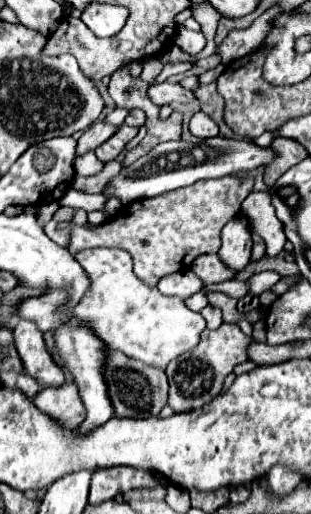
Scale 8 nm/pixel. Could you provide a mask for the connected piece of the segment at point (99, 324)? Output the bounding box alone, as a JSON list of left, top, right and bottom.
[18,248,206,370]

